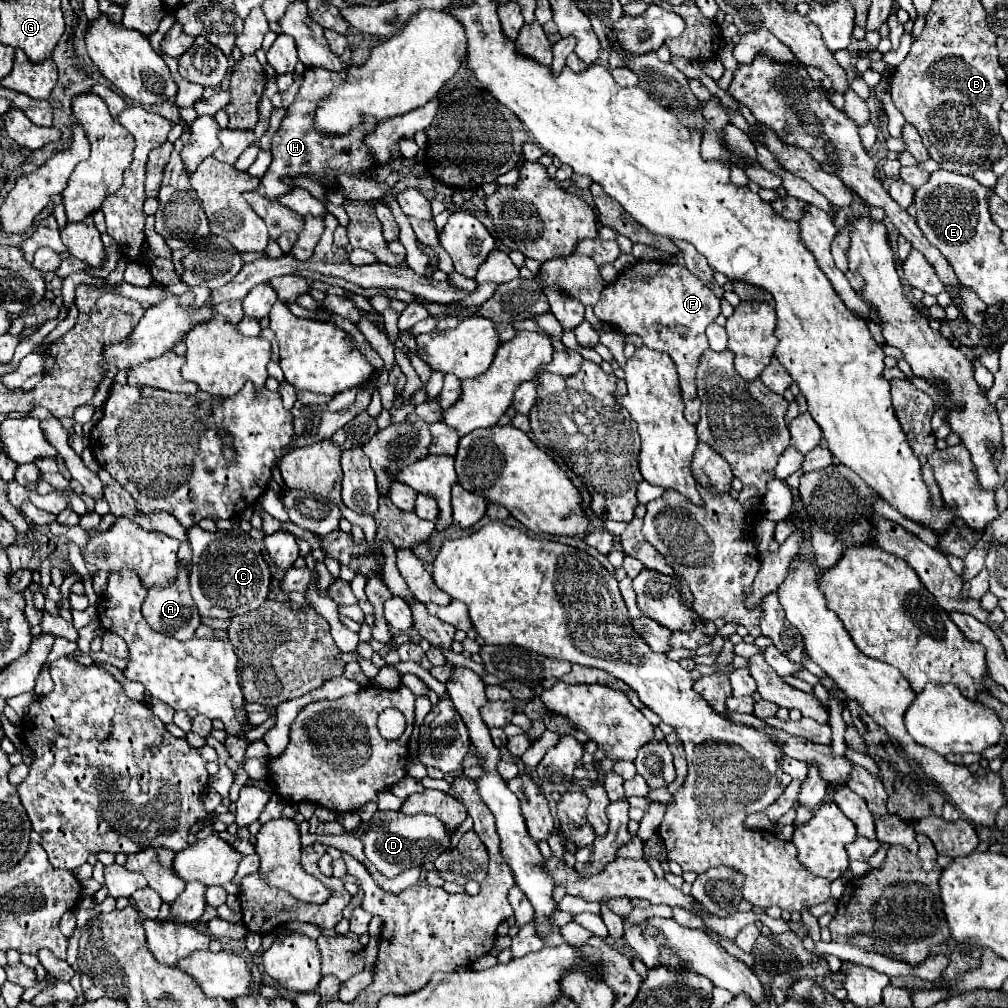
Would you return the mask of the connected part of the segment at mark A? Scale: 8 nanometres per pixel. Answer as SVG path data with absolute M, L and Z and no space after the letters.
M180 568L170 588L150 588L142 604L142 616L152 630L168 634L176 640L190 640L200 626L198 610L188 588L188 574Z

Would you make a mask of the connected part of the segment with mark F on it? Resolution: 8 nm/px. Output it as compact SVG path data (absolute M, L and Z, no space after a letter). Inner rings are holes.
M638 262L618 276L614 284L602 290L600 300L594 306L598 320L616 326L618 332L638 334L644 346L668 352L674 360L680 376L680 390L684 396L684 416L696 424L700 420L700 400L696 394L696 368L704 350L708 350L706 326L720 314L720 300L684 266L660 264L660 262Z

